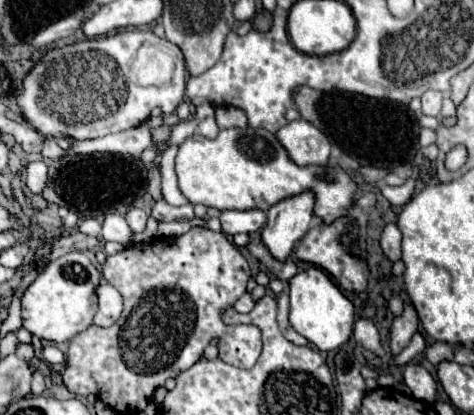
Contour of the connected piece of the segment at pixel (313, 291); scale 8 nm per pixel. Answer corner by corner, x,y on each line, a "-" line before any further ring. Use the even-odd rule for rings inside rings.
308,267
290,279
290,325
320,351
334,351
352,335
354,305
318,267

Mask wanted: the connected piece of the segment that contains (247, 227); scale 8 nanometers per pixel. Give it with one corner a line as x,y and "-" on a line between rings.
262,209
222,211
220,223
222,223
222,231
230,237
238,233
254,233
266,225
266,211

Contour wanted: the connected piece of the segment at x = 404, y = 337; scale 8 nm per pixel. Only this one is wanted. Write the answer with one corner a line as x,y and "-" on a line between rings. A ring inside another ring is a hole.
400,291
400,297
404,297
404,311
402,315
394,317
390,327
390,349
394,355
398,355
410,343
414,331
418,329
418,315
410,297
406,295
406,291

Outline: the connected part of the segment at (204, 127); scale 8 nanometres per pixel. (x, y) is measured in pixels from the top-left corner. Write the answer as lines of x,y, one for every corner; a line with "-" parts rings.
212,115
212,117
206,117
204,121
200,121
198,129
200,129
200,135
204,135
204,137
208,137
208,139
216,137
216,135
218,135
218,131
220,131
220,129
218,129
218,125
216,125
214,115

